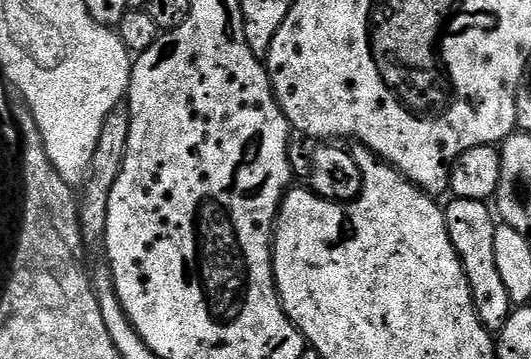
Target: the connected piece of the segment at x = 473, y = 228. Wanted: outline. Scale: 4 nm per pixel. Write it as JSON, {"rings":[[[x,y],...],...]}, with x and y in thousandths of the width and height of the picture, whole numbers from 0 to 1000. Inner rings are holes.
{"rings":[[[851,552],[847,563],[849,568],[840,568],[834,591],[846,638],[846,671],[853,671],[853,694],[861,694],[861,716],[868,727],[872,758],[883,783],[898,883],[906,883],[906,894],[915,905],[919,922],[938,928],[945,922],[955,886],[962,880],[966,847],[959,838],[959,816],[951,805],[951,791],[944,786],[936,752],[936,724],[928,708],[928,649],[936,630],[934,602],[928,596],[927,579],[911,560]]]}

